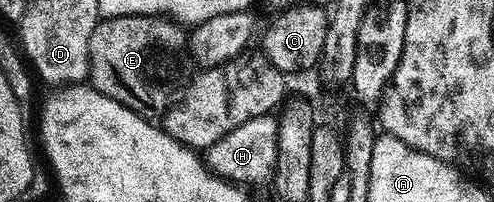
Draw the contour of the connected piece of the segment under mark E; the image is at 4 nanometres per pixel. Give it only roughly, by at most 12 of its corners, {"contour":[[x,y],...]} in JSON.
{"contour":[[104,17],[90,84],[155,118],[173,100],[185,30]]}

